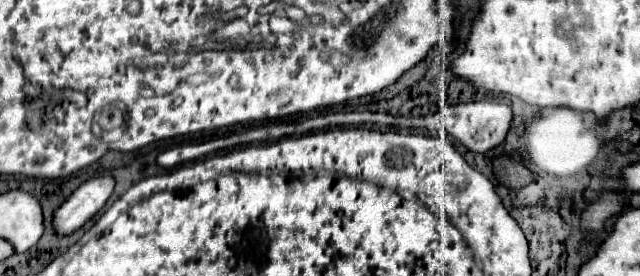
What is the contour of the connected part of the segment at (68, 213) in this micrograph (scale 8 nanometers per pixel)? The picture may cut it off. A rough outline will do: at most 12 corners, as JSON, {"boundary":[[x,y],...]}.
{"boundary":[[112,176],[82,182],[56,210],[56,236],[80,230],[114,190]]}

